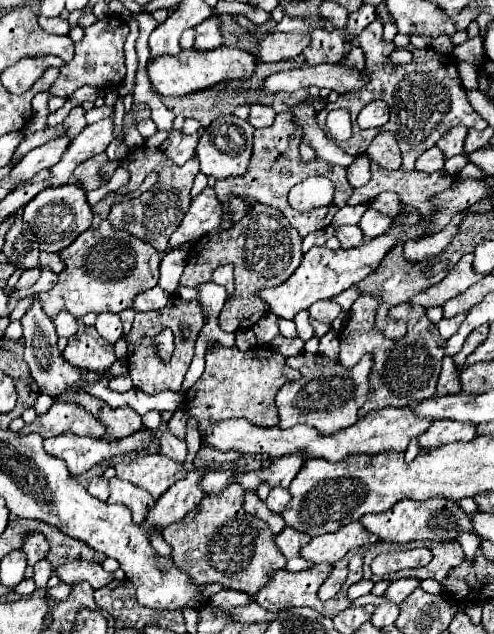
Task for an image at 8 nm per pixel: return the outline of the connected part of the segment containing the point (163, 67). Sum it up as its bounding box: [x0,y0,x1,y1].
[148,47,256,97]

